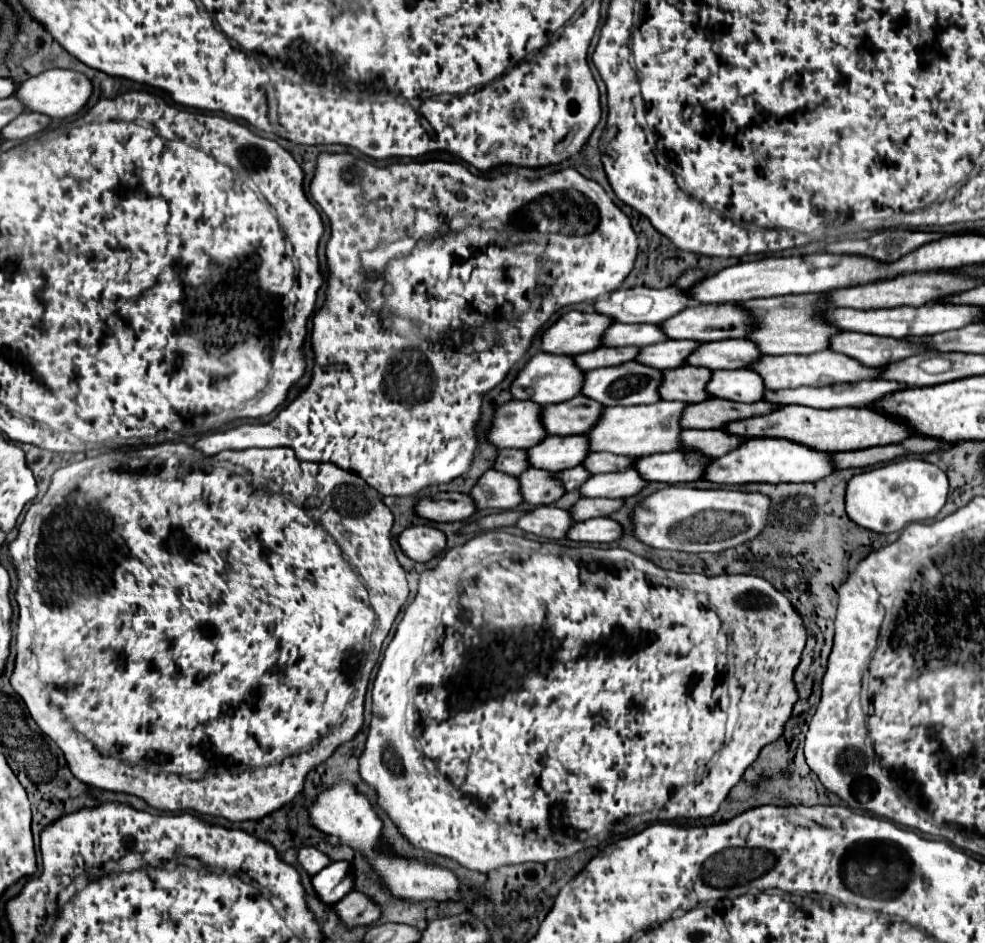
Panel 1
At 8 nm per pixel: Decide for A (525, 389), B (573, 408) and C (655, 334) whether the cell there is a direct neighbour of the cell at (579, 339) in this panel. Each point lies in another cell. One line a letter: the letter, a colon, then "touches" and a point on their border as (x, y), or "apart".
A: touches (558, 354)
B: apart
C: touches (605, 333)

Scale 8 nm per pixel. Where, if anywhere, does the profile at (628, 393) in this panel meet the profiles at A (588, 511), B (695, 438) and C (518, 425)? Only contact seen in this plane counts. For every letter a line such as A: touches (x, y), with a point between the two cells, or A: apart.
A: apart
B: apart
C: apart

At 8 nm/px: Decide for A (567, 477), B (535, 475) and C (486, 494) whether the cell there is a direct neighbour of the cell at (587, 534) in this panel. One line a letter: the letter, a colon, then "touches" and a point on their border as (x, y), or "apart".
A: apart
B: apart
C: apart

